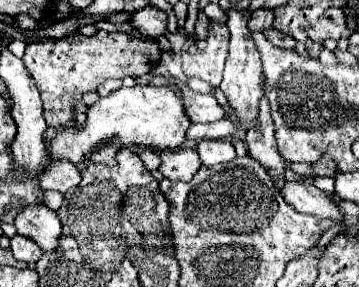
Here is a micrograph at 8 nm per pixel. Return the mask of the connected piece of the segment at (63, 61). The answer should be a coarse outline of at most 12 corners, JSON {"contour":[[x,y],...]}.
{"contour":[[125,32],[33,42],[23,62],[51,128],[107,78],[143,76],[157,40]]}

